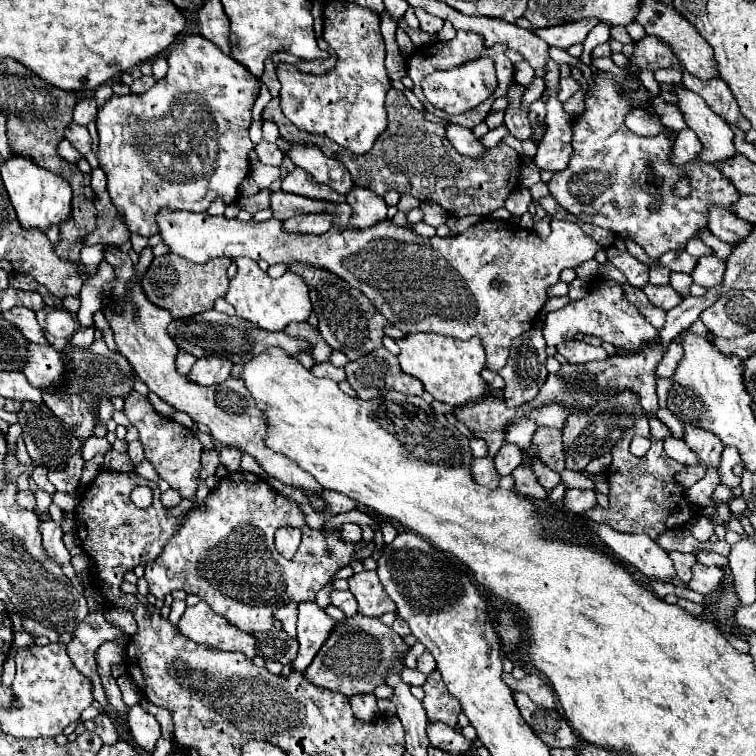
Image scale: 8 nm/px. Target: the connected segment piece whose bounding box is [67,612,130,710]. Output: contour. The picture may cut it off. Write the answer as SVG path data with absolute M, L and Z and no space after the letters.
M89 612L89 616L75 628L73 640L67 644L67 652L75 668L87 676L93 684L93 698L107 710L107 694L105 688L97 676L97 664L95 664L95 650L106 641L117 640L117 638L129 639L121 628L109 624L101 612Z

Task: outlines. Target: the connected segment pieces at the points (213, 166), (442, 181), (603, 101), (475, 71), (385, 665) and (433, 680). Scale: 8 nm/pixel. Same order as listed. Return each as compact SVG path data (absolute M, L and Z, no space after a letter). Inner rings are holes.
M185 36L181 38L171 50L169 50L169 72L165 78L157 80L157 84L143 92L143 94L127 94L127 96L111 96L97 114L97 130L99 130L99 150L97 150L97 158L99 158L99 166L101 170L107 174L107 192L115 204L115 208L119 212L123 212L125 218L125 226L141 236L153 236L157 234L157 224L155 224L155 214L161 208L173 208L173 210L189 210L189 212L205 212L209 208L209 204L215 198L223 198L225 204L231 204L237 200L239 196L239 184L243 182L243 178L249 174L249 150L255 146L249 140L249 124L251 124L251 104L255 94L259 92L259 80L239 62L235 62L235 58L223 54L219 50L219 46L215 46L211 40L203 38L203 36Z
M389 90L385 108L389 114L387 130L379 134L375 146L367 154L351 154L351 178L355 184L371 188L379 196L387 190L409 192L417 200L437 202L451 216L491 214L501 208L505 196L517 188L521 156L511 146L499 142L495 148L485 150L483 158L463 158L463 154L459 154L445 138L445 128L425 120L423 114L407 102L401 90Z
M597 70L595 82L597 86L585 92L587 112L573 120L573 156L569 166L561 172L553 172L553 178L547 182L551 196L579 220L607 228L615 234L627 234L653 260L659 260L667 250L683 250L687 240L697 236L701 226L707 226L709 204L729 208L737 200L739 192L713 164L691 160L683 168L675 168L669 162L673 142L667 138L667 130L659 136L645 138L633 134L625 126L623 120L631 110L631 104L617 92L615 84L619 82L627 88L635 88L635 84ZM651 172L665 178L663 186L653 184ZM683 174L689 174L693 190L687 198L673 198L673 184ZM653 200L659 200L655 212L647 208Z
M479 58L451 70L436 70L422 81L421 87L424 96L433 106L445 110L447 114L463 114L479 106L497 88L497 78L491 58Z
M355 614L355 618L345 618L337 622L331 630L327 642L321 646L319 654L313 658L311 666L305 670L309 682L343 692L347 698L355 694L373 694L373 690L385 684L387 670L395 666L399 674L403 672L403 658L411 646L391 630L391 626L383 624L379 618L367 618L365 614Z
M435 670L427 682L423 684L425 696L422 700L423 707L429 722L445 722L449 726L457 724L457 716L461 712L457 700L445 688L441 674Z

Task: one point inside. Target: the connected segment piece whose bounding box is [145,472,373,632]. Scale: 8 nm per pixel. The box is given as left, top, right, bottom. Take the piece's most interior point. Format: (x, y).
(224, 553)

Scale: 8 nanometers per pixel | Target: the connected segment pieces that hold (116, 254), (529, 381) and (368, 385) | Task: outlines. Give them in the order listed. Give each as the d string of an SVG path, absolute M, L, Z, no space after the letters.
M107 244L103 260L107 264L111 264L115 270L115 278L111 280L111 292L107 294L107 298L115 298L115 302L119 302L119 306L123 306L123 314L111 314L111 310L103 310L103 308L101 308L101 312L105 314L109 328L113 330L117 350L131 362L137 378L143 380L151 392L155 392L161 400L171 404L175 410L185 412L195 422L209 426L209 434L213 436L215 442L219 442L221 446L235 446L237 450L247 452L249 456L253 456L257 460L257 464L267 472L267 476L277 478L285 486L301 488L307 494L311 506L319 514L323 514L327 504L321 498L321 494L325 492L325 488L321 488L319 482L315 482L315 478L311 478L311 474L307 474L305 470L299 470L299 466L295 462L291 462L285 454L273 452L263 442L263 438L267 436L267 420L263 418L263 412L255 406L255 400L251 398L251 394L247 394L243 380L227 378L223 384L199 386L199 384L191 382L189 378L181 376L175 370L175 358L179 354L179 348L167 334L167 324L173 320L171 314L167 314L167 310L159 310L159 306L151 306L151 302L147 302L147 296L143 294L141 280L137 278L137 270L135 270L135 264L131 262L129 254L121 252L113 244Z
M535 322L535 326L529 330L529 332L523 332L519 338L515 338L511 342L511 350L509 350L509 360L507 364L499 370L499 374L503 376L505 380L505 390L503 390L503 396L507 400L507 404L511 404L513 408L533 400L547 376L547 370L545 370L545 338L541 334L541 324Z
M385 348L373 350L363 358L349 362L345 366L347 382L357 392L361 400L371 400L375 396L397 390L401 394L423 394L423 384L399 370L397 356Z

